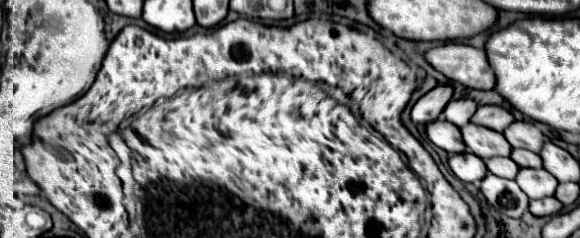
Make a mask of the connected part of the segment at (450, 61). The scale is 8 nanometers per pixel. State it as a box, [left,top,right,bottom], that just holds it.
[424,44,494,90]

